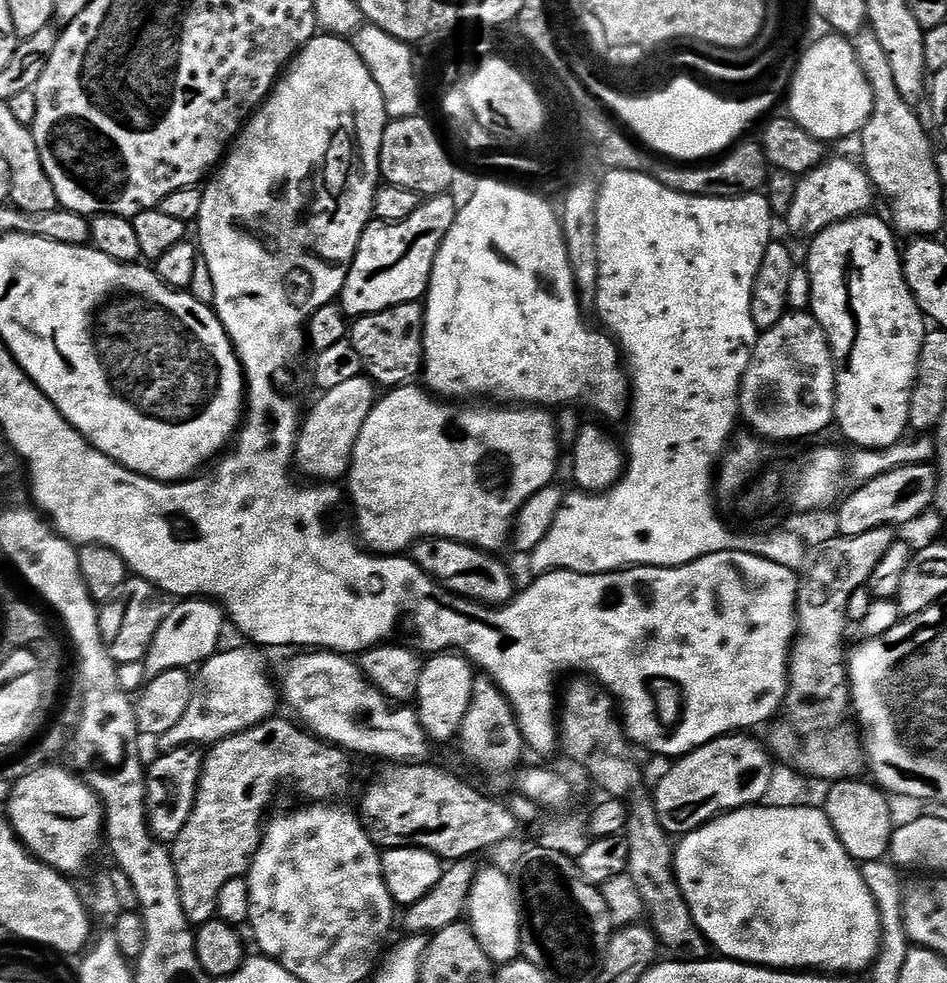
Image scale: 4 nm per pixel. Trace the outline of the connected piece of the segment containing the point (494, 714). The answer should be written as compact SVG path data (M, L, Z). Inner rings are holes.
M477 675L474 690L470 690L470 710L466 710L466 718L462 718L459 744L465 758L470 763L477 764L484 772L511 773L517 767L515 764L519 762L520 755L526 752L526 745L510 702L496 683L486 675Z

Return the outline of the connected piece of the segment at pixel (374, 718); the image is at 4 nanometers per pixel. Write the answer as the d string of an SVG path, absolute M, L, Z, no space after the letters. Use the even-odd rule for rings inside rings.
M304 650L293 656L296 657L285 666L280 680L278 676L278 688L283 703L285 700L292 707L291 715L313 736L349 754L357 752L360 756L377 756L384 760L380 762L420 762L427 757L424 755L428 752L430 741L415 707L397 706L389 700L383 692L364 679L355 659L327 650Z

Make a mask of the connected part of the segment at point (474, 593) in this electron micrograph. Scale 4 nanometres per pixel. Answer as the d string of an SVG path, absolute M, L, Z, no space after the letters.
M419 540L410 549L410 558L426 575L435 578L455 596L465 596L478 604L499 606L507 604L514 595L512 576L502 561L495 555L481 552L456 540Z

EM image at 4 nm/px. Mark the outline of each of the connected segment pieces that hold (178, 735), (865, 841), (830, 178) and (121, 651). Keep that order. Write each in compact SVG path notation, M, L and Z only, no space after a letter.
M252 646L244 647L248 648L217 651L215 656L199 665L192 682L190 706L186 706L182 722L177 722L158 738L158 744L161 744L164 752L172 752L175 748L201 746L200 744L211 746L277 715L278 688L273 677L272 680L268 677L265 653Z
M860 778L835 781L829 787L832 789L822 801L822 807L848 856L857 862L880 862L887 857L891 844L894 829L892 808L888 805L889 797L875 783L863 784L862 781Z
M825 159L814 170L799 177L794 194L794 202L790 202L790 210L786 217L788 228L796 238L811 238L822 230L834 226L852 216L863 216L872 204L874 189L867 172L859 163L852 160Z
M130 578L120 587L117 596L100 608L100 633L110 658L118 666L143 660L147 654L150 642L154 642L154 634L158 634L158 626L162 626L166 615L166 607L160 599L160 589L145 580Z

